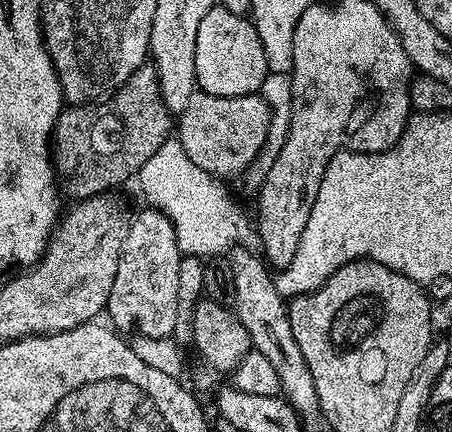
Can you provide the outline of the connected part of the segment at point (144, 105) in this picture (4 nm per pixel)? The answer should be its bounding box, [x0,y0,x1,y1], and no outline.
[51,66,171,201]

